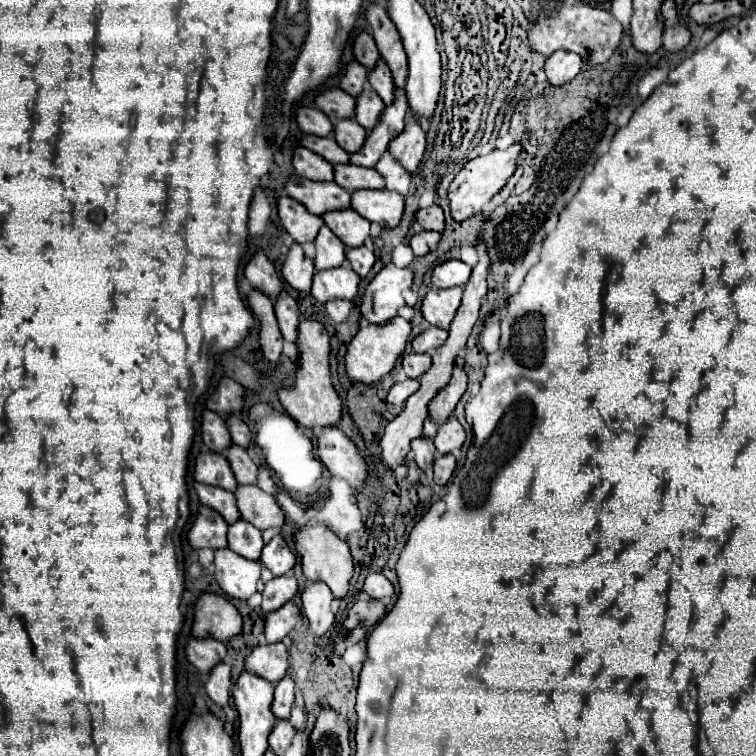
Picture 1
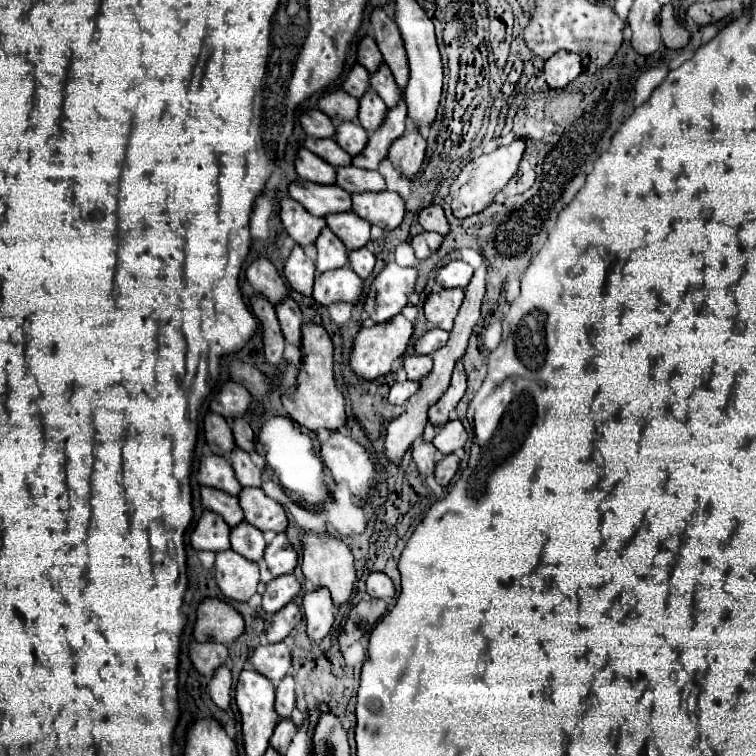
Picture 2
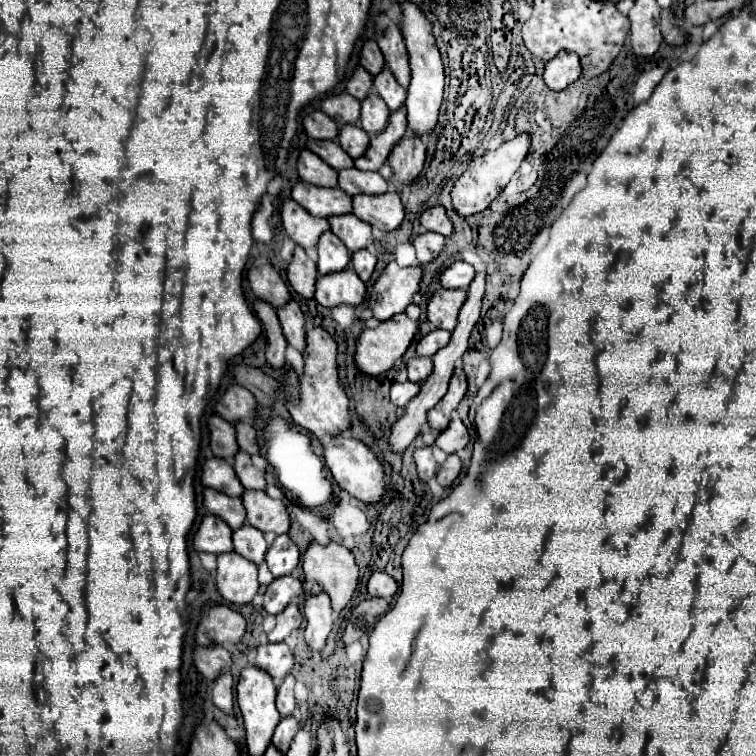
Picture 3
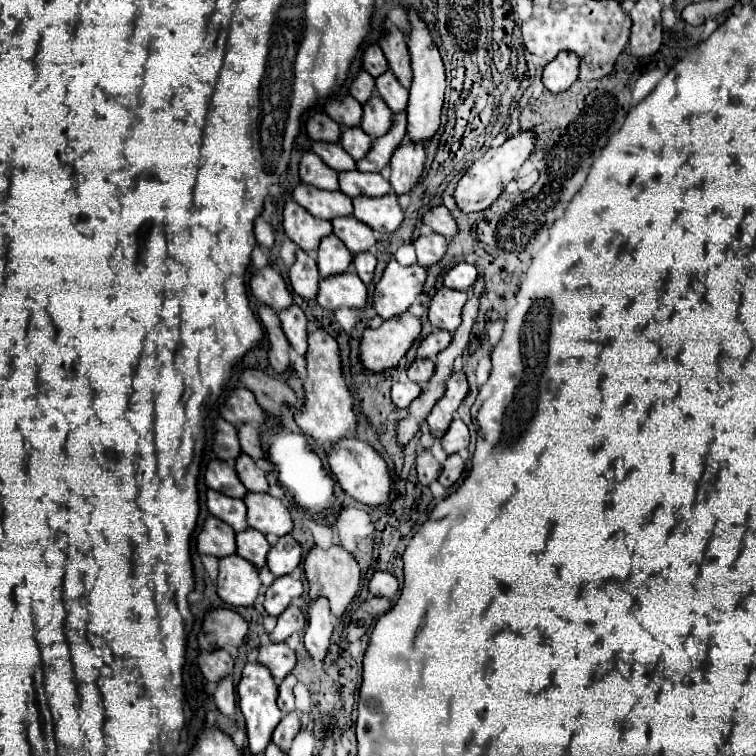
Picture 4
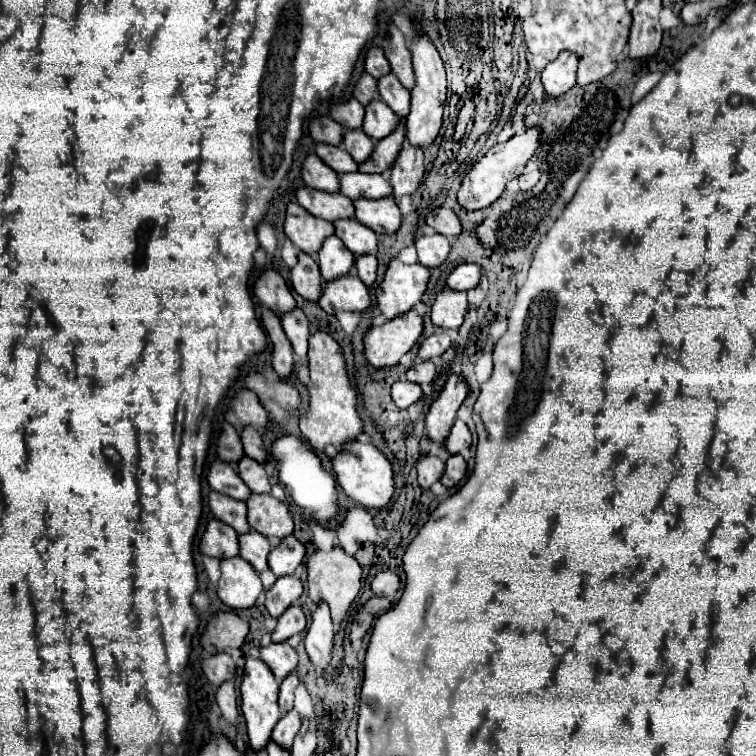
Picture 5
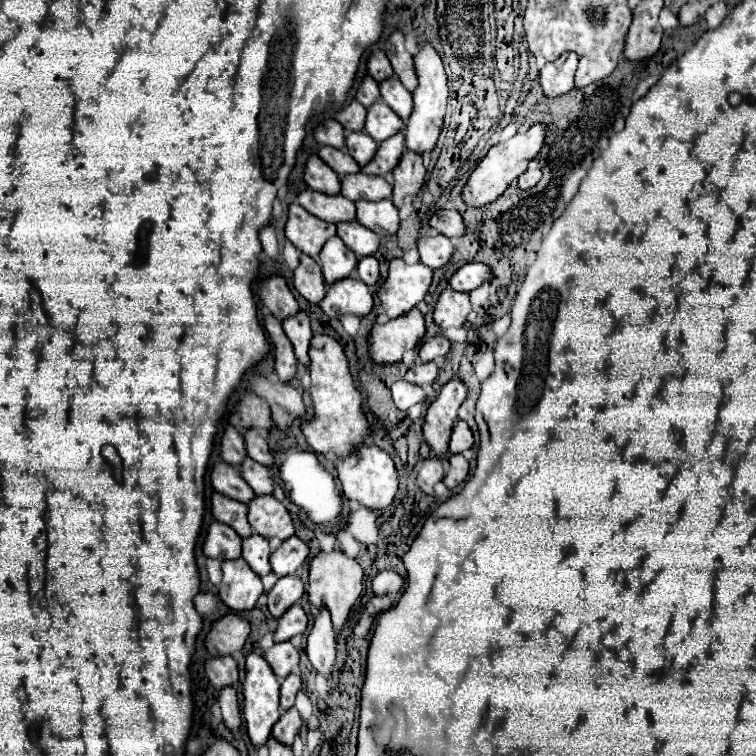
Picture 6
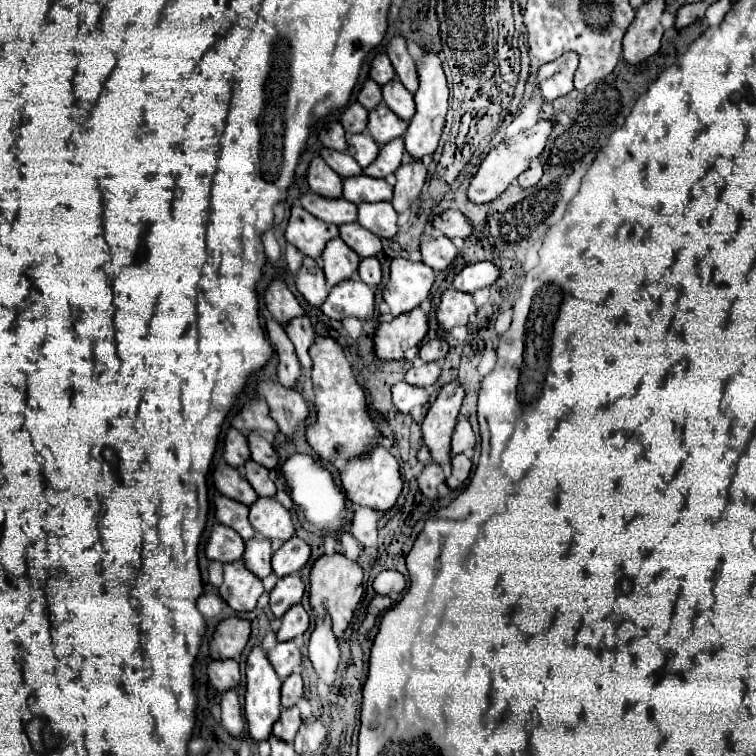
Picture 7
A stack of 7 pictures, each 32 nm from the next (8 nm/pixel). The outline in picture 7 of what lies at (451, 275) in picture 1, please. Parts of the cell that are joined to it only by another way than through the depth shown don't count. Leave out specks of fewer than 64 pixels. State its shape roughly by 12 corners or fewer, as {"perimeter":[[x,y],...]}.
{"perimeter":[[492,262],[464,266],[452,286],[474,292],[498,280]]}

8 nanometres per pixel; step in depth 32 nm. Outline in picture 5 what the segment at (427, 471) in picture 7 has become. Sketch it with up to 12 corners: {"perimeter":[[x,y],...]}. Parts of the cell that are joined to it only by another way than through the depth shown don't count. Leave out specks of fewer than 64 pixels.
{"perimeter":[[420,454],[418,484],[430,488],[440,480],[444,462],[430,454]]}

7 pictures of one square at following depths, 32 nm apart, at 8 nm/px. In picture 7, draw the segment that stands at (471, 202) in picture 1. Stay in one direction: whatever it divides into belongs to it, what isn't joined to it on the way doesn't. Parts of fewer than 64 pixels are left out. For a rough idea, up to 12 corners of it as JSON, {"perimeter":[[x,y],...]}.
{"perimeter":[[552,122],[500,142],[472,176],[466,198],[496,200],[540,156]]}

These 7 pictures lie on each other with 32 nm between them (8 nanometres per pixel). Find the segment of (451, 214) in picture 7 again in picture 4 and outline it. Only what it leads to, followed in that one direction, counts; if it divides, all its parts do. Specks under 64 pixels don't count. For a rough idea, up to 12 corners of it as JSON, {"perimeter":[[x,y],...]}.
{"perimeter":[[446,206],[422,216],[422,224],[446,238],[456,234],[456,222]]}

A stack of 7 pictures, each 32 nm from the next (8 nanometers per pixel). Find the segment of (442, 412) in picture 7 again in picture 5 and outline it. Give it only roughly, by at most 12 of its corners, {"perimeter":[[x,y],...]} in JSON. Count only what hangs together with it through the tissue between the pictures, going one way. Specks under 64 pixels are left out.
{"perimeter":[[452,372],[434,400],[426,428],[440,444],[468,394],[460,372]]}

